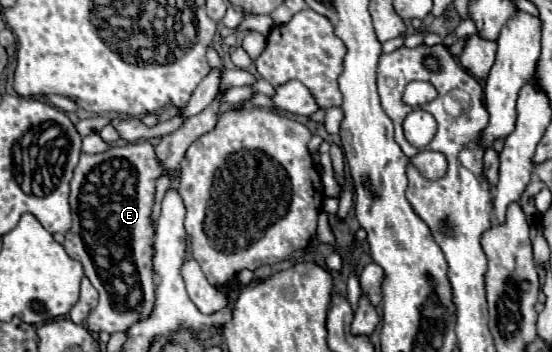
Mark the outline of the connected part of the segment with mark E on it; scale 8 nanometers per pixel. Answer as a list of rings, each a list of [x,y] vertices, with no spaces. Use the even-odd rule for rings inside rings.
[[[147,140],[133,142],[127,146],[113,146],[99,154],[81,152],[81,160],[75,168],[71,180],[71,216],[73,226],[65,234],[65,252],[79,260],[85,276],[91,280],[99,292],[99,304],[87,316],[87,330],[91,332],[127,332],[135,320],[143,320],[153,310],[155,300],[155,282],[151,272],[153,240],[155,230],[151,222],[151,210],[155,204],[155,182],[157,178],[167,176],[169,180],[179,176],[179,170],[165,170],[161,160],[155,154],[155,146]]]

